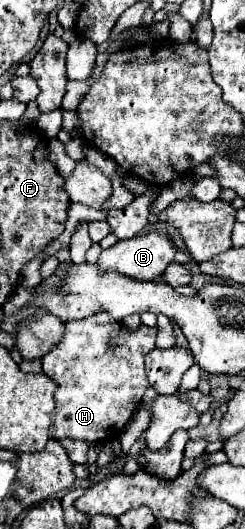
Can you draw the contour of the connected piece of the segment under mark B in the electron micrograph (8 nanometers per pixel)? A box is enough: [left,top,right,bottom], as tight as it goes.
[97,233,177,281]

